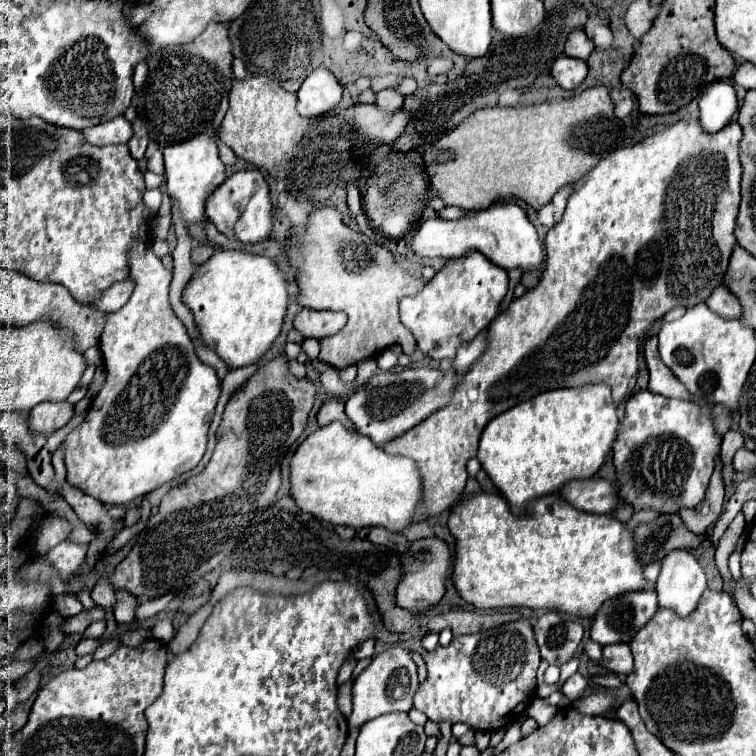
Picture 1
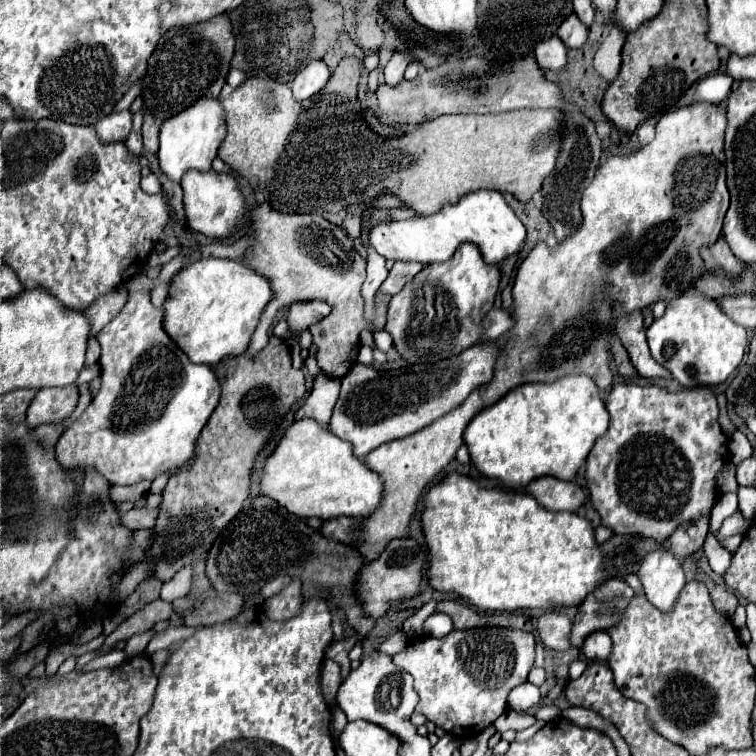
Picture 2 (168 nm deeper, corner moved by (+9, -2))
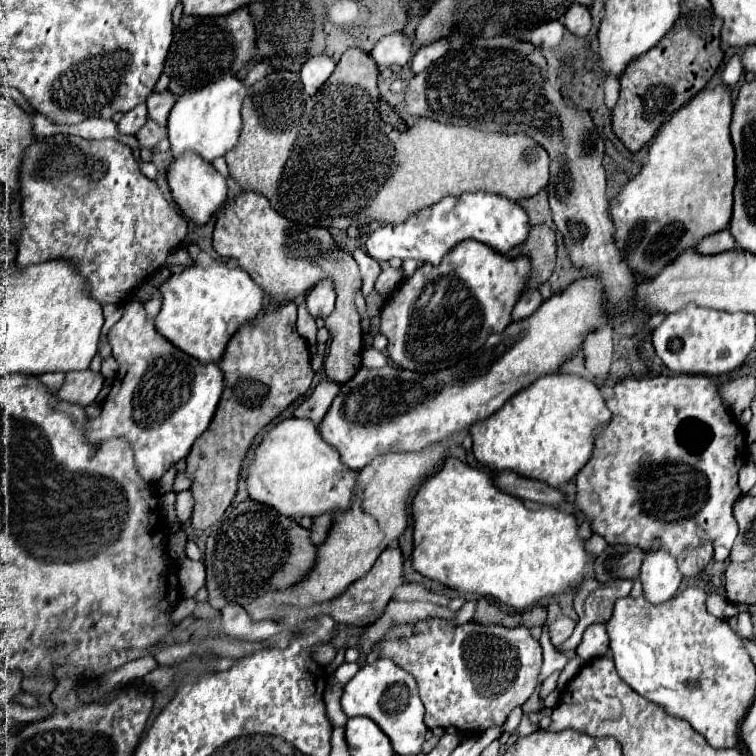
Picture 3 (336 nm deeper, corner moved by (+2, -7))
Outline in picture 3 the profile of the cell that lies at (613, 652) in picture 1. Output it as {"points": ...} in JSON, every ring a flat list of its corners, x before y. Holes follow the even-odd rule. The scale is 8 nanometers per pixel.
{"points":[[601,622,591,624,585,630,581,644,577,646,577,656,581,656,585,662,589,662,593,658,605,656,607,652,609,652,609,636,607,636,605,624,601,624]]}

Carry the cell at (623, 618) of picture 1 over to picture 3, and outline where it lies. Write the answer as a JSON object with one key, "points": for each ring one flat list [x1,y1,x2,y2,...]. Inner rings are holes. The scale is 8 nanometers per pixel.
{"points":[[585,576,585,580,581,582,581,588,579,588,579,592,575,592,575,600,573,600,573,606,579,614,579,622,577,622,571,638,565,644,561,644,561,648,557,648,557,650,559,652,575,650,581,642,585,628,595,622,607,622,611,616,613,602,617,598,629,596,631,586,633,586,633,580,613,580,613,582,601,584,595,578]]}

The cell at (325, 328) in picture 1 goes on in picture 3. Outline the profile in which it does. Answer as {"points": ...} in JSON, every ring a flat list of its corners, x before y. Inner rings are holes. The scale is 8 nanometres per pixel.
{"points":[[321,280,307,296,307,308,313,318,327,318,335,308,333,280]]}

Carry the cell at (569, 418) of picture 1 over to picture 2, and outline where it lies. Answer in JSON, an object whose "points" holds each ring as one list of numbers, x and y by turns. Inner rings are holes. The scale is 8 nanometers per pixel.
{"points":[[566,375,558,379,558,383,528,383,510,391,492,407,480,411,474,421,470,421,464,433,464,443,470,451,472,463,482,475,498,479,504,487,524,489,528,483,544,475,572,481,580,467,586,463,586,457,596,439,602,437,606,431,608,411,600,397,600,389,586,375]]}

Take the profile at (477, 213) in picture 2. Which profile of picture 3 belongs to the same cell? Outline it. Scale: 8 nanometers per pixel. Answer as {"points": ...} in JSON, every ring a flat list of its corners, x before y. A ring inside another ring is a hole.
{"points":[[465,192,461,196,447,196,441,202,423,208,415,216,399,224,387,224,377,228,367,236,365,248,377,262,387,262,389,258,413,258,421,264,429,262,437,266,441,258,461,240,473,238,491,246,493,250,505,254,509,248,525,242,529,234,527,212,513,200,489,192]]}

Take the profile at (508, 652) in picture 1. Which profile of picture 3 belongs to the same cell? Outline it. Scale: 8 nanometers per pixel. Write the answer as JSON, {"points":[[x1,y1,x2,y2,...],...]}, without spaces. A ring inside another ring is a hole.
{"points":[[425,618,415,624,391,626,375,644,379,646,379,658,391,658,397,666,415,676,419,698,425,704,427,728,455,726,465,734,481,734,491,726,503,724,509,712,515,706,521,706,533,694,543,662,539,640,535,640,525,626,505,628,497,624,457,624,455,620]]}

